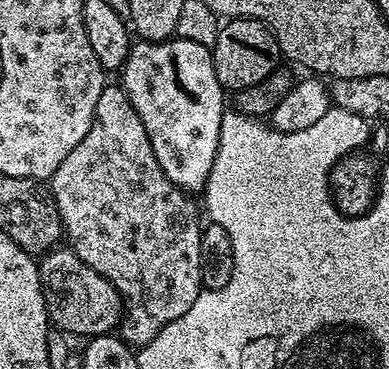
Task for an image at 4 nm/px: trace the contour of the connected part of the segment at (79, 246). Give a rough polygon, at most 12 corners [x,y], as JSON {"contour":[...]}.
{"contour":[[122,84],[49,178],[148,345],[202,293],[196,198]]}

